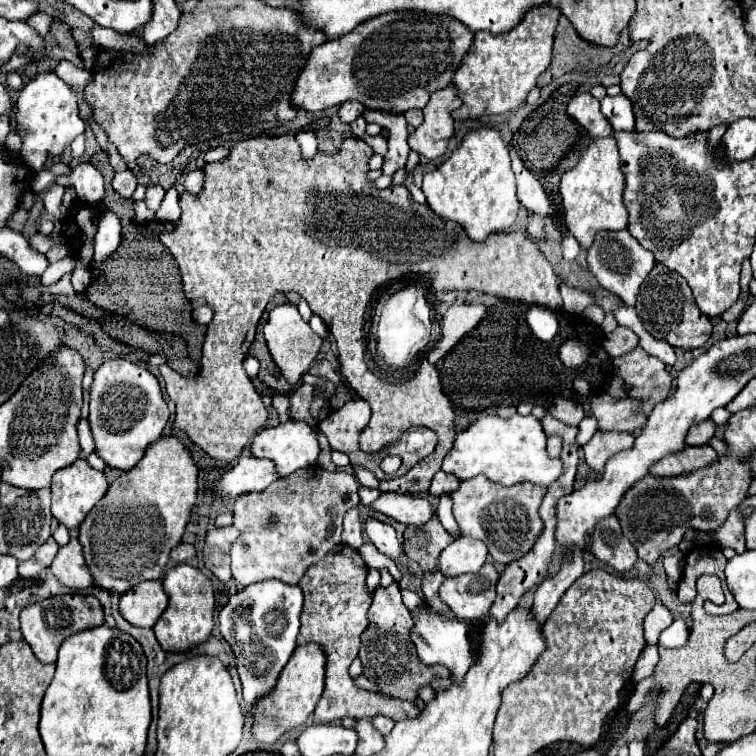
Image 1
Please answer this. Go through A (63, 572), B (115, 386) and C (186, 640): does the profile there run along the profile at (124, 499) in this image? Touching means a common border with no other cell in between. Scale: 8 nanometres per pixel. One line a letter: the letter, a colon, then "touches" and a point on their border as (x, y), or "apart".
A: touches (85, 561)
B: touches (143, 455)
C: touches (164, 571)

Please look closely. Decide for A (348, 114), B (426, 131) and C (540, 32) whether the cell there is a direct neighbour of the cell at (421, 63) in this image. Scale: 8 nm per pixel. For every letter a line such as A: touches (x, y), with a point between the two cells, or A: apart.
A: touches (354, 100)
B: touches (434, 92)
C: touches (462, 58)

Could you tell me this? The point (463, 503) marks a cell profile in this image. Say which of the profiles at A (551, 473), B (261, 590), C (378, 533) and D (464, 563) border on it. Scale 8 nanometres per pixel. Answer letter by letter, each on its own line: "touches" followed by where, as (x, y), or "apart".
A: touches (504, 484)
B: apart
C: apart
D: touches (479, 540)

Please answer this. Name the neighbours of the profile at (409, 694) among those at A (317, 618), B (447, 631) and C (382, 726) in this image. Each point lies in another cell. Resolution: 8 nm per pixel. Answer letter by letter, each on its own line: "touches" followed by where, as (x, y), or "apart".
A: touches (367, 624)
B: touches (417, 653)
C: apart

